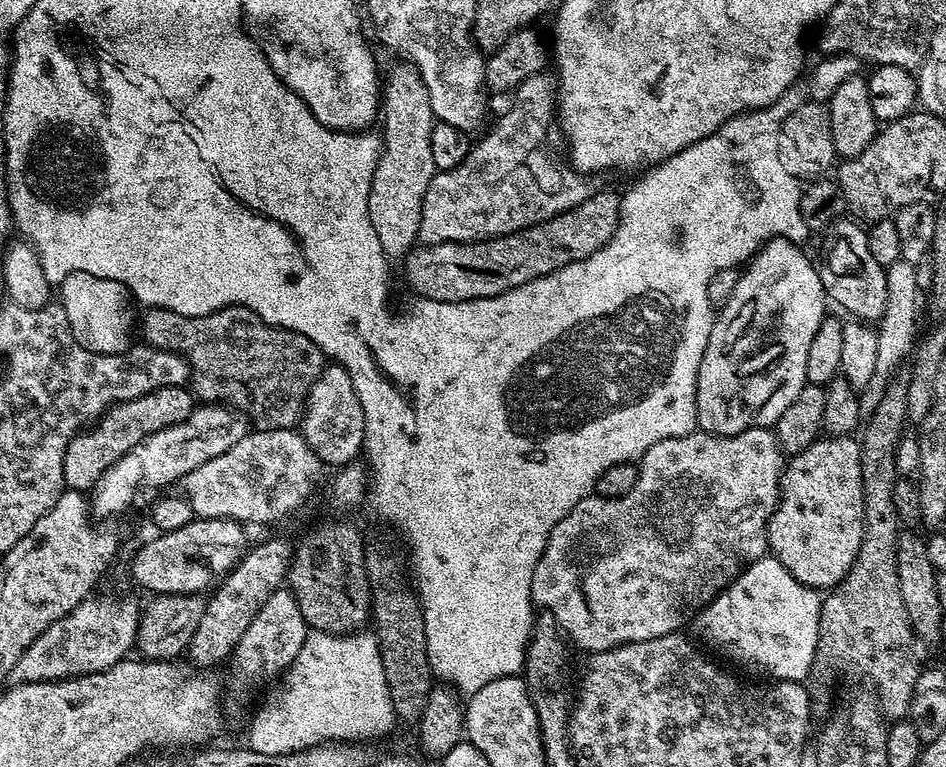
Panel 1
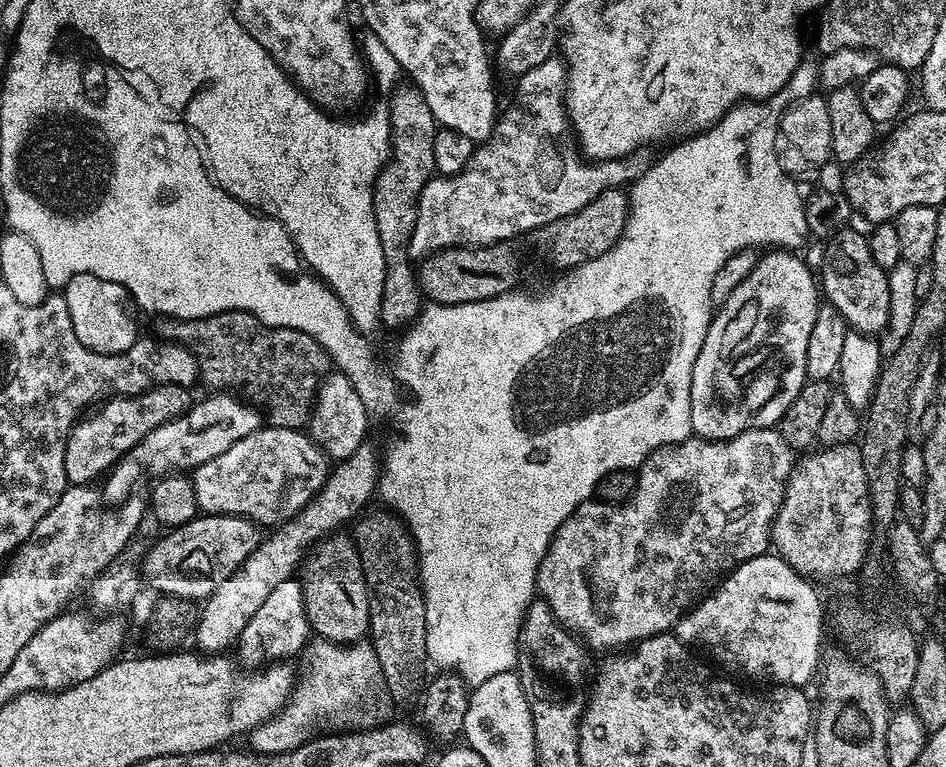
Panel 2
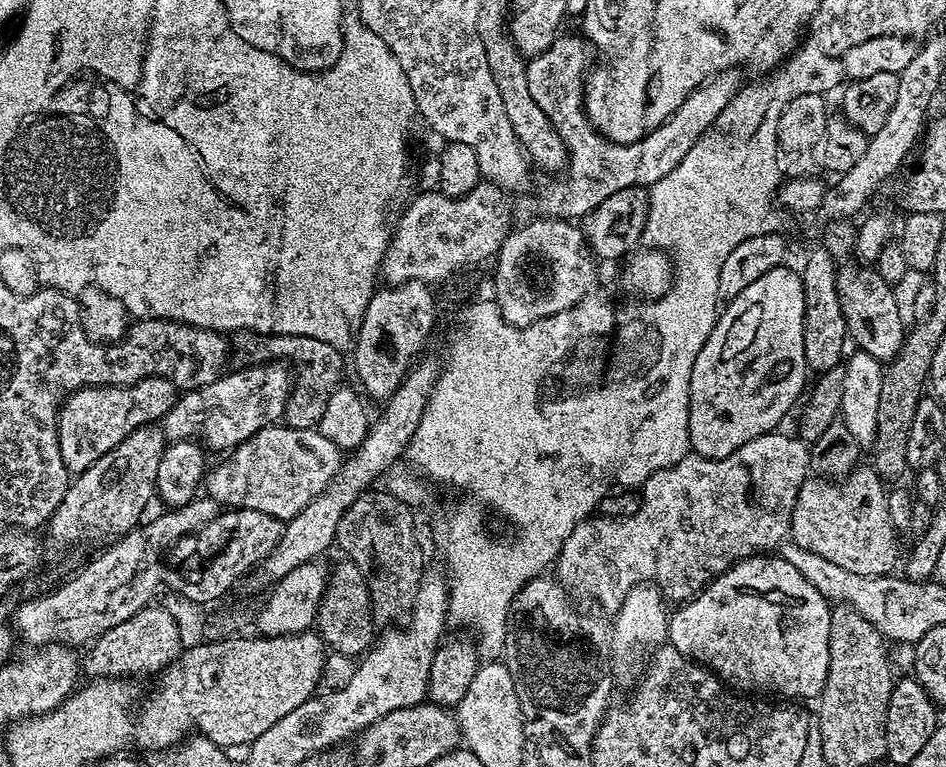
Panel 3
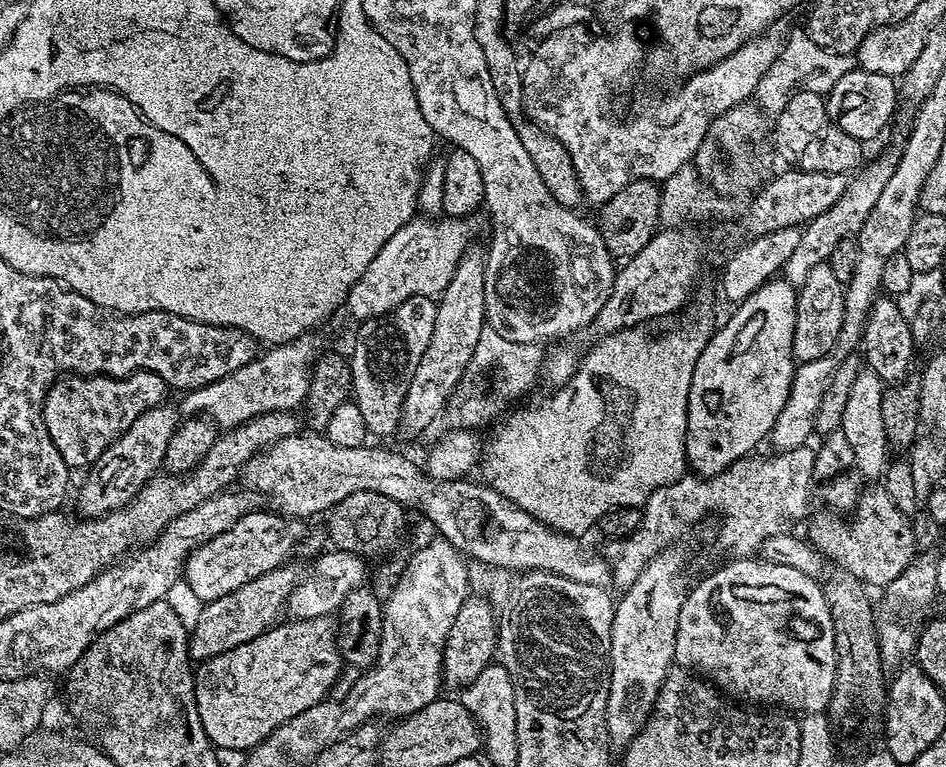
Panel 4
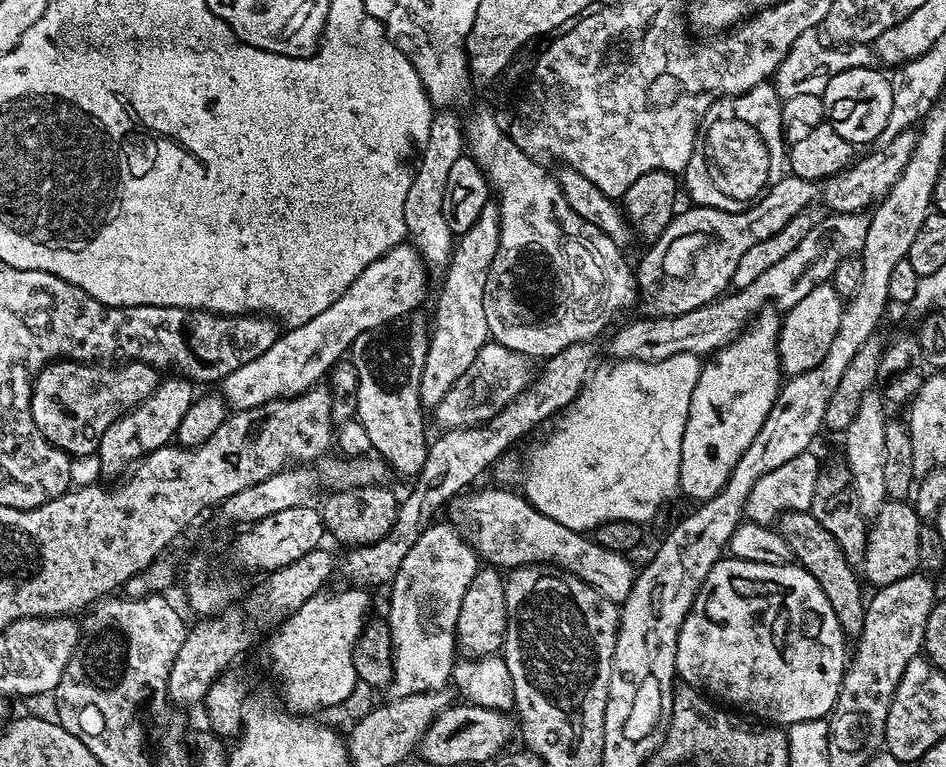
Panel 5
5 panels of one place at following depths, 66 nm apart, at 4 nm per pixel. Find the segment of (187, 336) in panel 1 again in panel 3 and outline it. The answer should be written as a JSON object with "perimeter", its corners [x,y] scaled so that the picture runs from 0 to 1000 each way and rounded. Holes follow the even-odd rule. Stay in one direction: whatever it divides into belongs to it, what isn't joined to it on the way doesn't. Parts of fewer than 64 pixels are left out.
{"perimeter":[[[261,430],[251,432],[248,438],[248,463],[251,459],[258,468],[259,476],[272,477],[299,472],[307,477],[311,486],[311,515],[300,536],[299,551],[305,558],[334,558],[344,540],[345,525],[349,522],[349,516],[363,502],[365,460],[347,446],[337,445],[336,441],[307,435],[289,438],[282,433]]]}

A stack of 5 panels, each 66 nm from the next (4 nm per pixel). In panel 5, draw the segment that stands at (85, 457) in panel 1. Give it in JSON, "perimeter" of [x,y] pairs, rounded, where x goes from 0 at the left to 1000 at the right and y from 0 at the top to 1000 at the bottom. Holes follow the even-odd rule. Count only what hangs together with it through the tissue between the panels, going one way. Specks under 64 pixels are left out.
{"perimeter":[[[61,469],[49,476],[40,486],[34,503],[34,544],[49,572],[73,596],[93,595],[105,585],[108,568],[124,545],[144,532],[169,502],[171,490],[166,481],[145,469],[127,472],[119,477],[114,472],[86,472]]]}

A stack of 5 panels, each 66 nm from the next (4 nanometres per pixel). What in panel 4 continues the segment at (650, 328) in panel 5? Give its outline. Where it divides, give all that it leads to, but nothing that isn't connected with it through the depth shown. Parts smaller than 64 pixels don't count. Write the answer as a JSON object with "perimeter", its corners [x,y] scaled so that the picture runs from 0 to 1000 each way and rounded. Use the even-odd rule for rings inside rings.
{"perimeter":[[[945,190],[940,198],[932,199],[927,209],[919,207],[904,226],[903,232],[897,233],[890,258],[886,258],[886,263],[882,263],[882,269],[877,269],[877,274],[865,279],[865,284],[849,293],[844,322],[829,343],[828,364],[838,373],[848,372],[860,347],[875,342],[877,331],[882,331],[882,321],[886,321],[886,316],[904,309],[909,304],[915,284],[920,284],[920,274],[924,274],[924,267],[928,263],[928,257],[931,256],[937,237],[941,237],[941,231],[945,227],[945,216],[949,216],[950,205],[951,193]]]}

